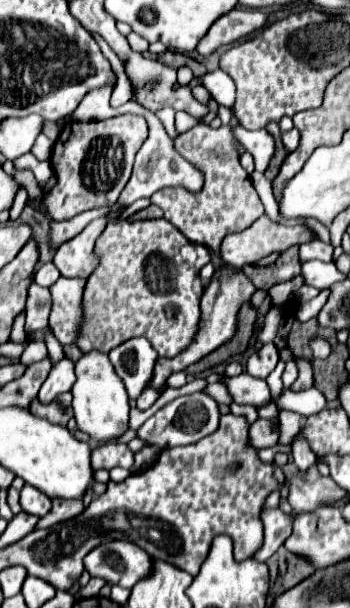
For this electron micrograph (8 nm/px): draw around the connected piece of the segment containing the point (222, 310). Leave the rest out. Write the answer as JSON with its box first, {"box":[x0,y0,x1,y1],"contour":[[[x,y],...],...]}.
{"box":[150,266,256,388],"contour":[[[228,266],[216,268],[216,272],[214,272],[210,284],[206,286],[204,296],[202,296],[202,322],[200,322],[200,332],[198,332],[198,336],[196,336],[196,342],[190,344],[180,356],[176,356],[176,358],[172,358],[172,360],[158,358],[158,362],[156,362],[156,372],[154,372],[154,376],[152,376],[150,388],[162,386],[172,372],[184,370],[186,366],[190,366],[190,364],[198,362],[200,358],[204,358],[206,354],[214,352],[218,346],[226,344],[226,342],[236,334],[240,308],[242,308],[244,304],[250,304],[254,292],[256,292],[254,284],[248,280],[248,276],[246,276],[242,270],[234,270],[234,268],[228,268]]]}

